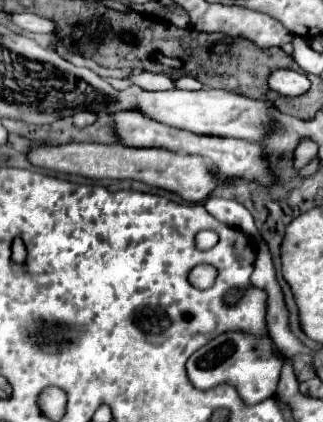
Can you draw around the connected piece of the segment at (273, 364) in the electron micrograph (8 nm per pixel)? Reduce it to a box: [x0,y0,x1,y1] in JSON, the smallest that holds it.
[187,331,283,405]

